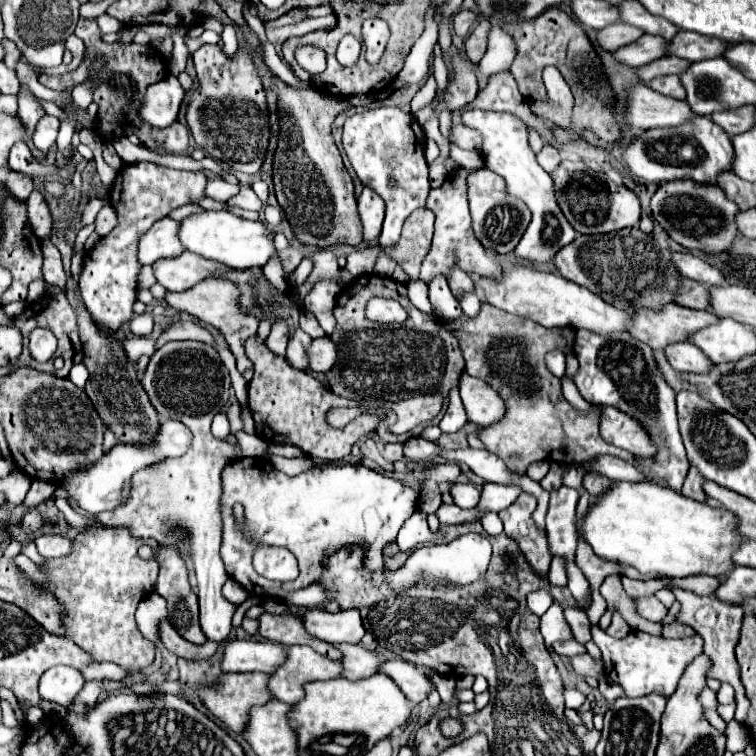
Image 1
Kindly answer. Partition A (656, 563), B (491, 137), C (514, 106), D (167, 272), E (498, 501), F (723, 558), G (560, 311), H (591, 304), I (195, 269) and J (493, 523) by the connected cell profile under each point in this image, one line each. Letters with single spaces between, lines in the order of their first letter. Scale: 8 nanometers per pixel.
A F
B
C
D I
E
G H
J

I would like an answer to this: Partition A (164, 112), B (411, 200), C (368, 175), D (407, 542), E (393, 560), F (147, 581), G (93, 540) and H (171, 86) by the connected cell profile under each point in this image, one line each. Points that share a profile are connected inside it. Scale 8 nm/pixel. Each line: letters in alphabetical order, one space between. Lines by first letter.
A H
B C
D
E
F G

